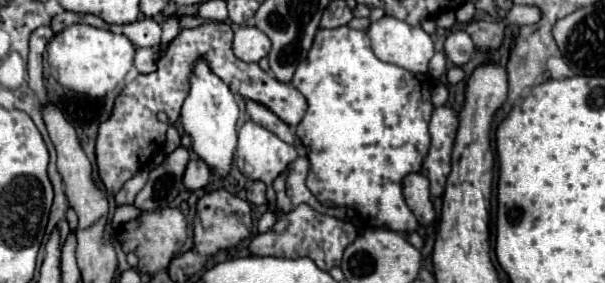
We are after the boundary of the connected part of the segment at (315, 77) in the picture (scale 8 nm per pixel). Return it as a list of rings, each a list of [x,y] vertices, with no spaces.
[[[349,26],[317,30],[307,58],[297,66],[291,84],[305,96],[307,112],[297,124],[297,136],[311,162],[307,188],[327,206],[349,206],[357,210],[369,228],[389,228],[395,232],[417,230],[417,220],[405,204],[401,180],[409,172],[421,172],[425,152],[429,152],[429,120],[433,112],[431,86],[425,74],[413,74],[405,68],[381,62],[373,50],[367,32]]]

